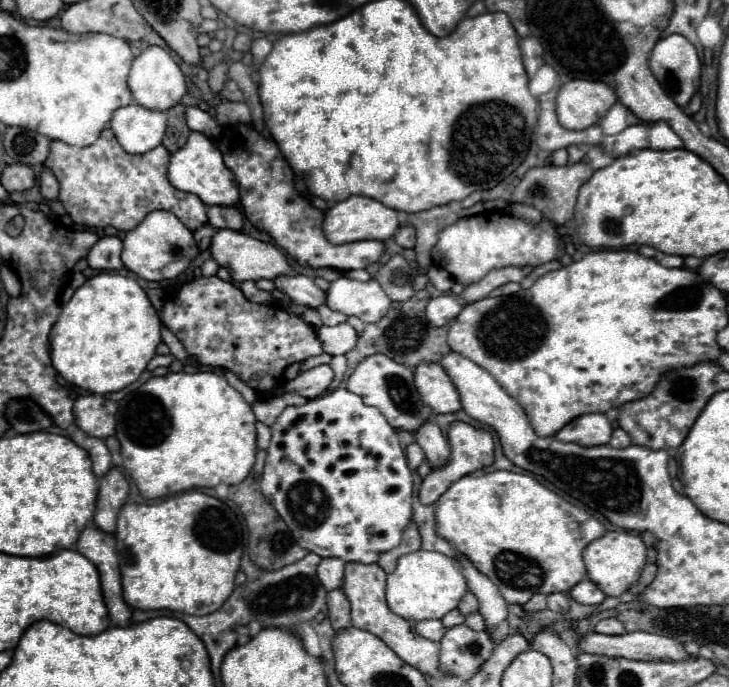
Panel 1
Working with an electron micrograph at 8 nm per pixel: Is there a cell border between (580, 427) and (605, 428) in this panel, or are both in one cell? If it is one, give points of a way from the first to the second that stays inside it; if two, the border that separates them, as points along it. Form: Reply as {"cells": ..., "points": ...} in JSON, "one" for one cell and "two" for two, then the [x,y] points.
{"cells":"one","points":[[582,432],[593,420]]}

